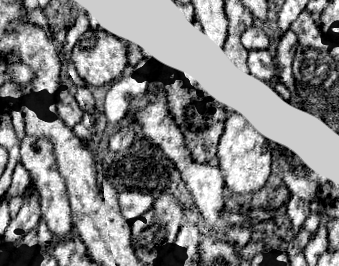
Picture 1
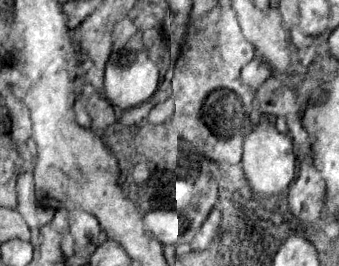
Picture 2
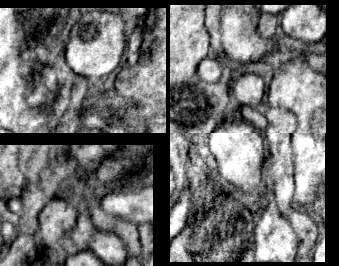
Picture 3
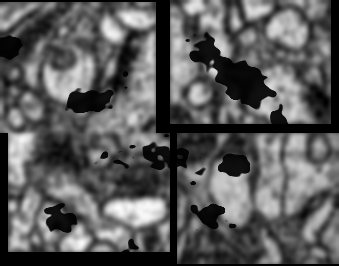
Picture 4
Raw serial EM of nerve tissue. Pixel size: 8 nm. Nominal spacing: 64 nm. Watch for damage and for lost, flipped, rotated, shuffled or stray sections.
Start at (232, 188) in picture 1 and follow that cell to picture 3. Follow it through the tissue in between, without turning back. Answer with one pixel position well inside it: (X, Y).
(235, 140)

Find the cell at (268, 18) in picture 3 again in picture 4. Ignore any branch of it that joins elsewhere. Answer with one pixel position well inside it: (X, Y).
(248, 36)

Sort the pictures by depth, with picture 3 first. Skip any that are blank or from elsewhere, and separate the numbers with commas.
3, 4, 2, 1

